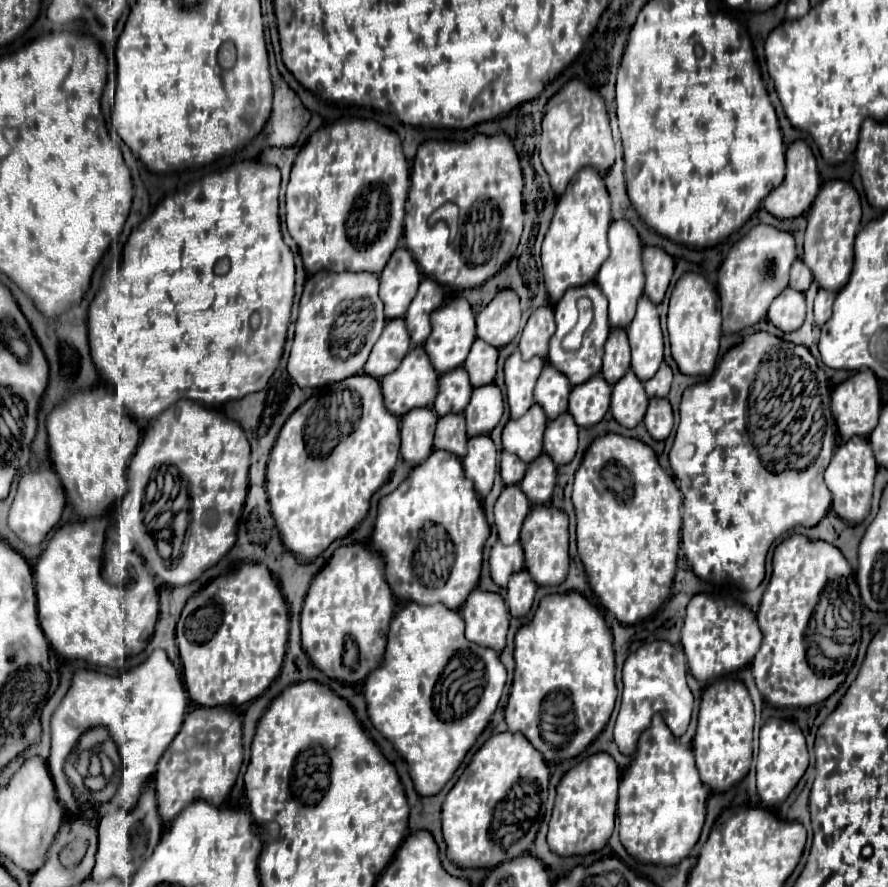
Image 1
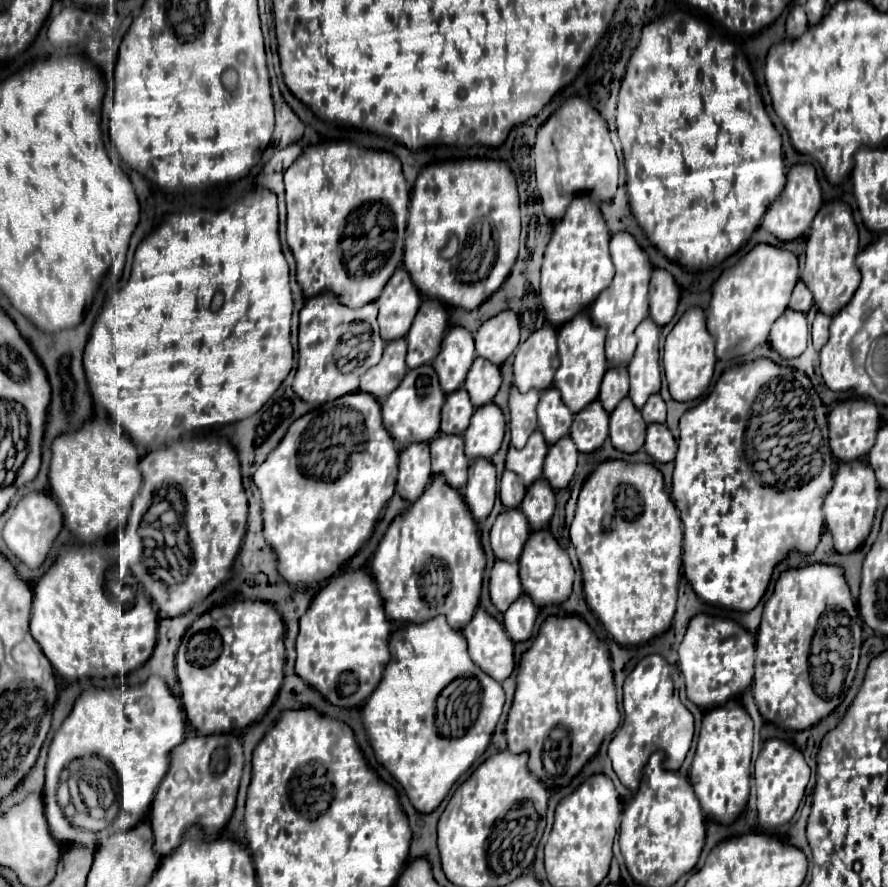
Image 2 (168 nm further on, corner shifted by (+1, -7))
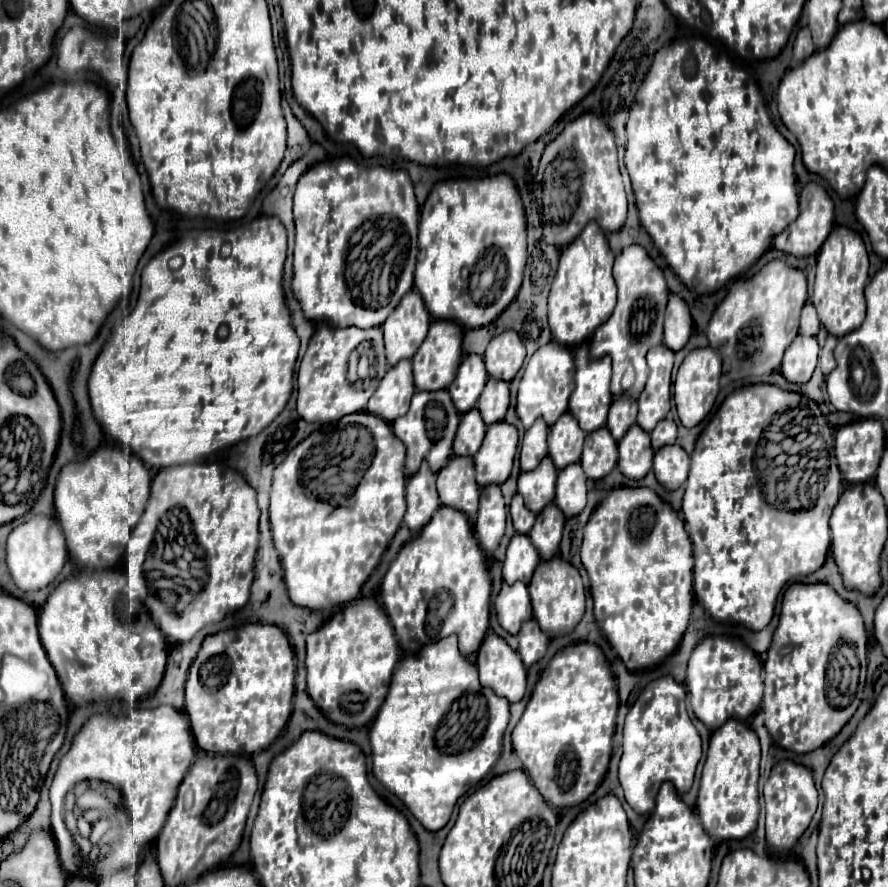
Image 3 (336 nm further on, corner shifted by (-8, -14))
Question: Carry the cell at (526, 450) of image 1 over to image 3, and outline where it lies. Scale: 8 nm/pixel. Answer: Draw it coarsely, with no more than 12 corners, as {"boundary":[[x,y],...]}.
{"boundary":[[545,456],[521,472],[517,490],[533,512],[555,496],[557,468]]}

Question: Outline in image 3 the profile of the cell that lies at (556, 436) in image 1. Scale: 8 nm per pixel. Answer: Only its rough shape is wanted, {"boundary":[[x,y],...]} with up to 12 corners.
{"boundary":[[579,462],[559,470],[555,504],[575,516],[587,502]]}

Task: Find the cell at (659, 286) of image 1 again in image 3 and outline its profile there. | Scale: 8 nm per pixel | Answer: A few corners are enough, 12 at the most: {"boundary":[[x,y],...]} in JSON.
{"boundary":[[671,292],[665,346],[683,348],[693,320],[685,300]]}

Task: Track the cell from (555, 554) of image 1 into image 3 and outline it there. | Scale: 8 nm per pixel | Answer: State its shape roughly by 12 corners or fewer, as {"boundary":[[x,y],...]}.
{"boundary":[[559,554],[529,582],[533,618],[549,636],[585,612],[579,570]]}

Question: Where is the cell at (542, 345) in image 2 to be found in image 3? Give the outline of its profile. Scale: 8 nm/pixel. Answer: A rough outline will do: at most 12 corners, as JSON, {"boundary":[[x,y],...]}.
{"boundary":[[551,340],[527,362],[517,396],[525,428],[551,426],[573,392],[573,352]]}

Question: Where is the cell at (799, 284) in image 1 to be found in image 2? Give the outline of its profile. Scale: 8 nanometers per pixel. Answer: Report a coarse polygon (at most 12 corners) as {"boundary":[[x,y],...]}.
{"boundary":[[798,281],[790,309],[808,313],[812,307],[812,293]]}

